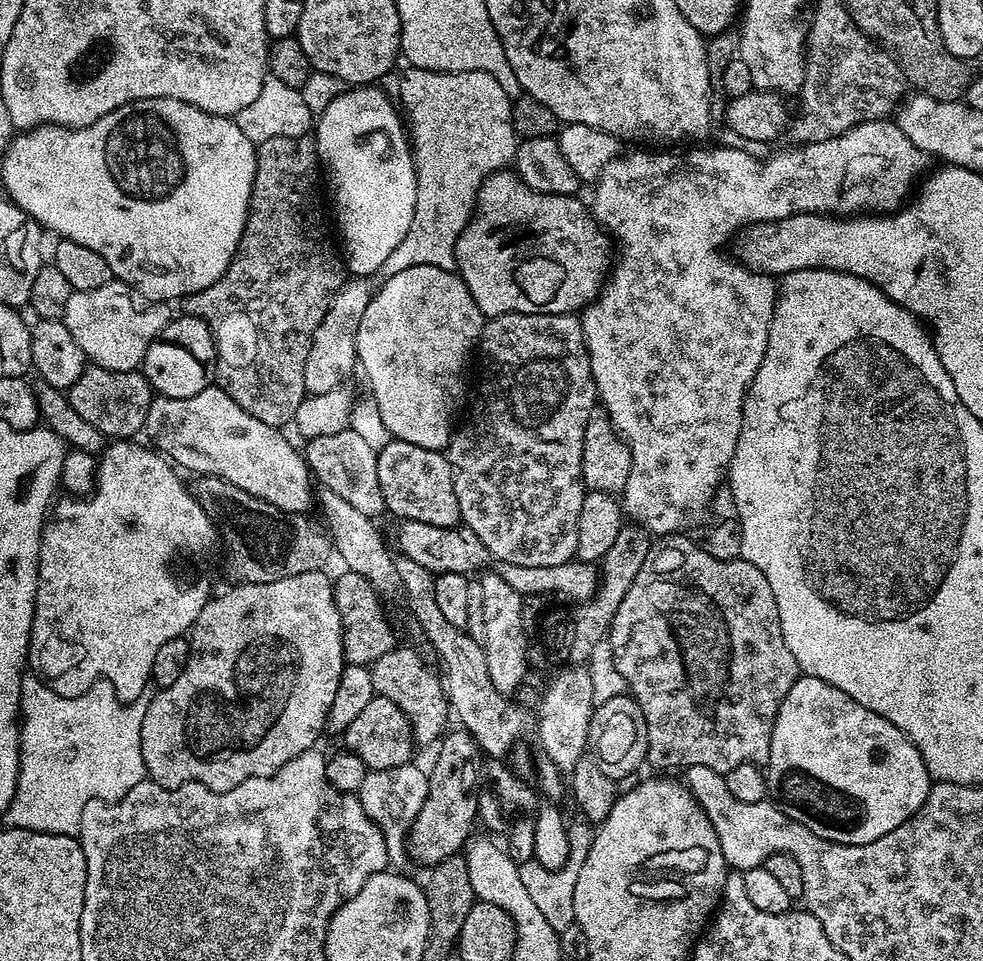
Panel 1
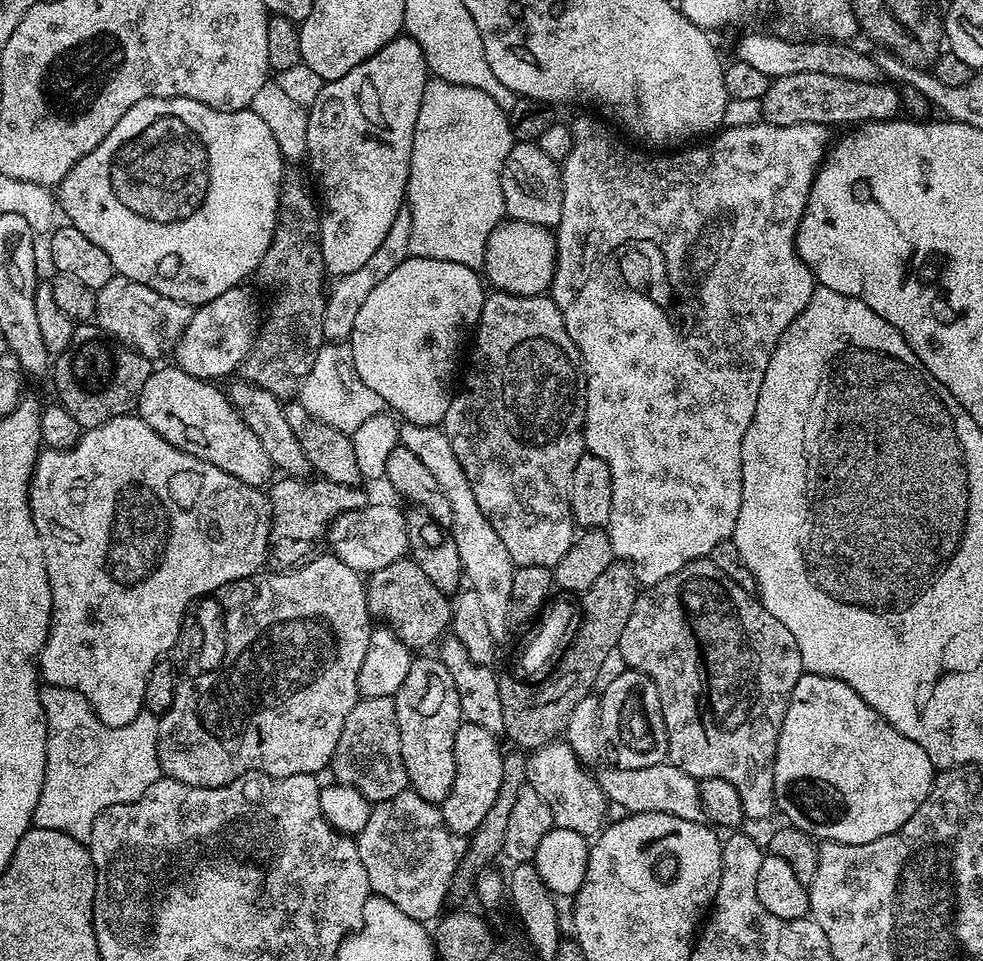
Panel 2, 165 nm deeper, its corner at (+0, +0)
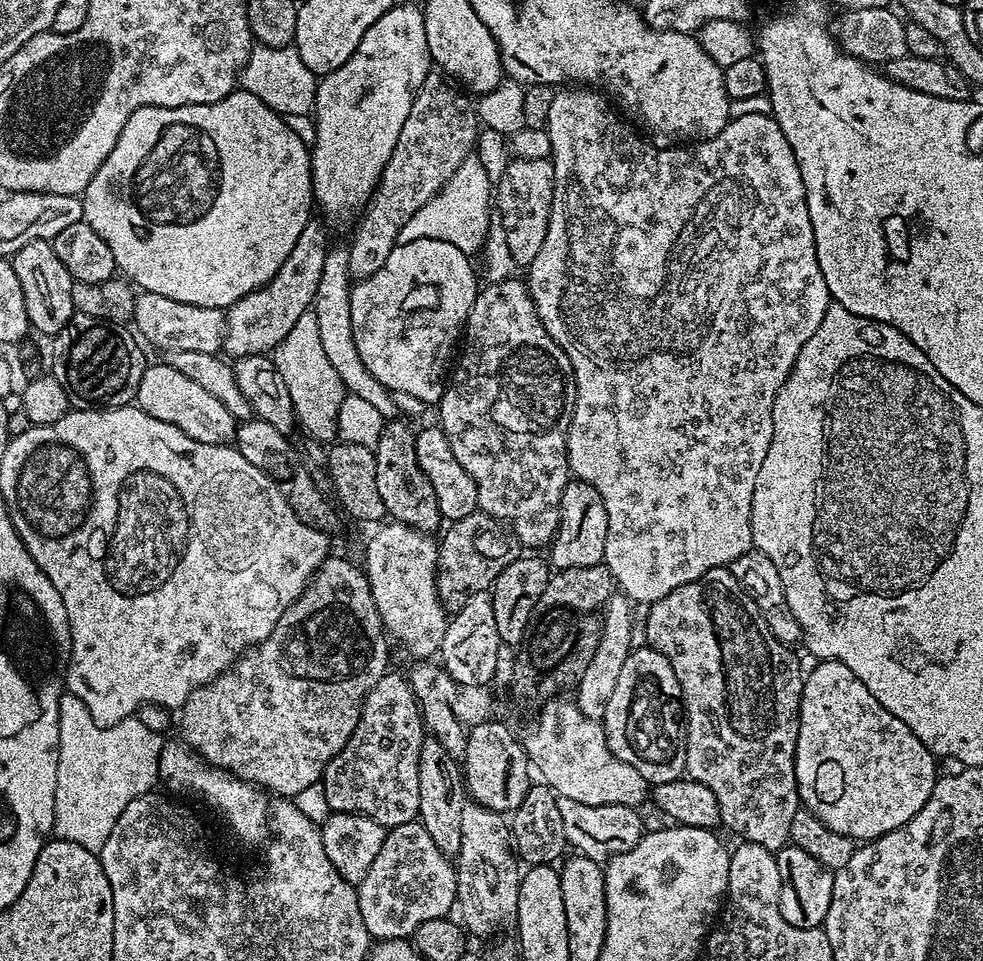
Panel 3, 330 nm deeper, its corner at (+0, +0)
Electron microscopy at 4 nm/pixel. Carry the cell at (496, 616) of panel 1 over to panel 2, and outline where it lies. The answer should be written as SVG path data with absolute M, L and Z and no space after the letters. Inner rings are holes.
M401 423L399 445L421 459L449 502L451 522L448 525L448 532L454 538L454 544L458 546L458 558L462 558L463 579L467 587L478 594L486 623L490 625L490 634L498 642L503 641L503 636L508 632L508 616L513 615L512 591L517 569L517 565L513 564L510 558L510 550L506 550L502 538L498 537L489 520L482 513L481 507L478 506L474 490L470 487L470 480L462 470L461 463L454 454L454 448L441 427Z

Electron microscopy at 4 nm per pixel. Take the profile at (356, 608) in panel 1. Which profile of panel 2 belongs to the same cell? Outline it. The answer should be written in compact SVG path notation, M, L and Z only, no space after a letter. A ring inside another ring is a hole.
M411 558L395 560L390 566L382 566L382 570L371 573L367 577L366 587L368 611L377 621L391 628L396 637L408 648L431 649L428 647L432 643L435 645L449 631L453 601L445 593L440 592L438 586L434 586L434 582L426 578L426 574L422 574L420 567Z

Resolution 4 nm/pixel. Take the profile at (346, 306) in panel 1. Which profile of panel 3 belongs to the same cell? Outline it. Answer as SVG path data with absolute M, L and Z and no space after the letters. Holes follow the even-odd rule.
M436 70L429 71L422 86L418 86L410 115L402 126L402 134L398 134L398 146L394 146L394 154L390 154L390 162L386 162L382 178L356 224L352 242L347 245L352 278L374 274L384 265L386 258L390 258L390 250L397 246L402 226L406 226L406 222L438 194L454 170L473 155L477 147L478 117L473 101L467 98L448 76Z

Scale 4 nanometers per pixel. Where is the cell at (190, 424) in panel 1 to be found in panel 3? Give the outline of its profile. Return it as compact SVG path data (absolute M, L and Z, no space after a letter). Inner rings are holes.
M167 362L149 363L145 367L142 382L138 382L135 403L146 414L150 414L150 418L170 422L170 426L178 426L178 430L190 434L190 438L198 442L228 444L236 439L238 422L232 417L230 410L226 410L226 406L222 406L218 398L213 398L208 391L202 390L202 386L194 382L194 378L178 374L178 370L174 370Z

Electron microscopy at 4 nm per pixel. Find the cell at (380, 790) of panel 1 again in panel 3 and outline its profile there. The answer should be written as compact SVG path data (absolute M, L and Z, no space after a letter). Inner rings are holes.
M415 820L385 833L382 849L356 889L359 913L371 939L409 939L422 923L446 918L453 911L457 892L455 865Z

